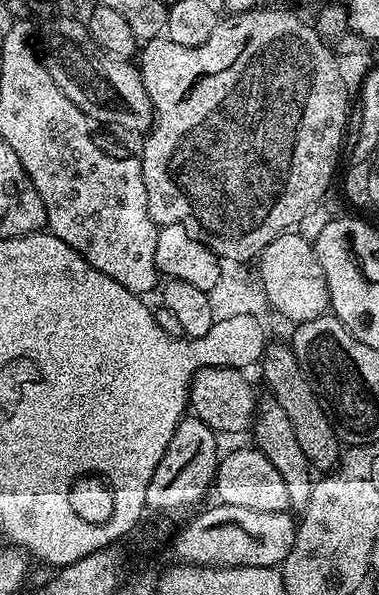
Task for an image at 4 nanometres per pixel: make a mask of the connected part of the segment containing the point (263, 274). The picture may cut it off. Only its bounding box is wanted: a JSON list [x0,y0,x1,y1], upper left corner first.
[258,233,329,324]

